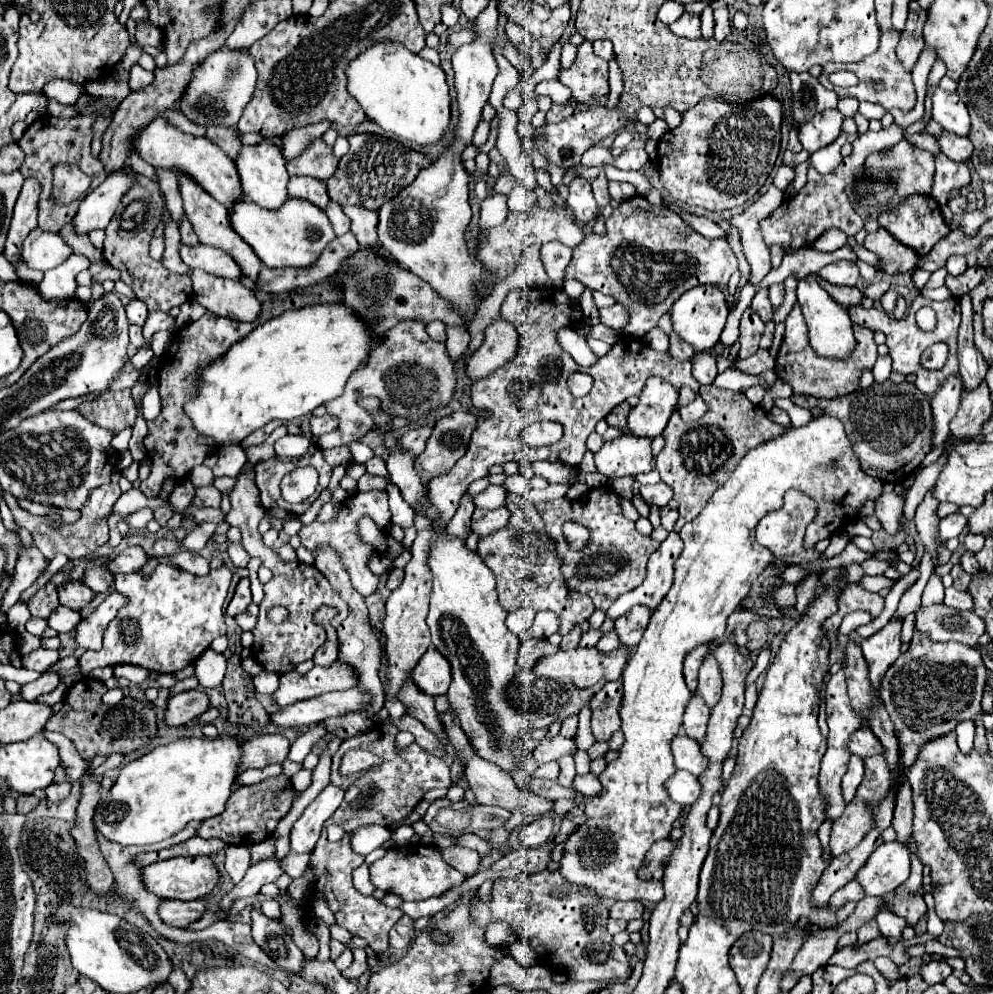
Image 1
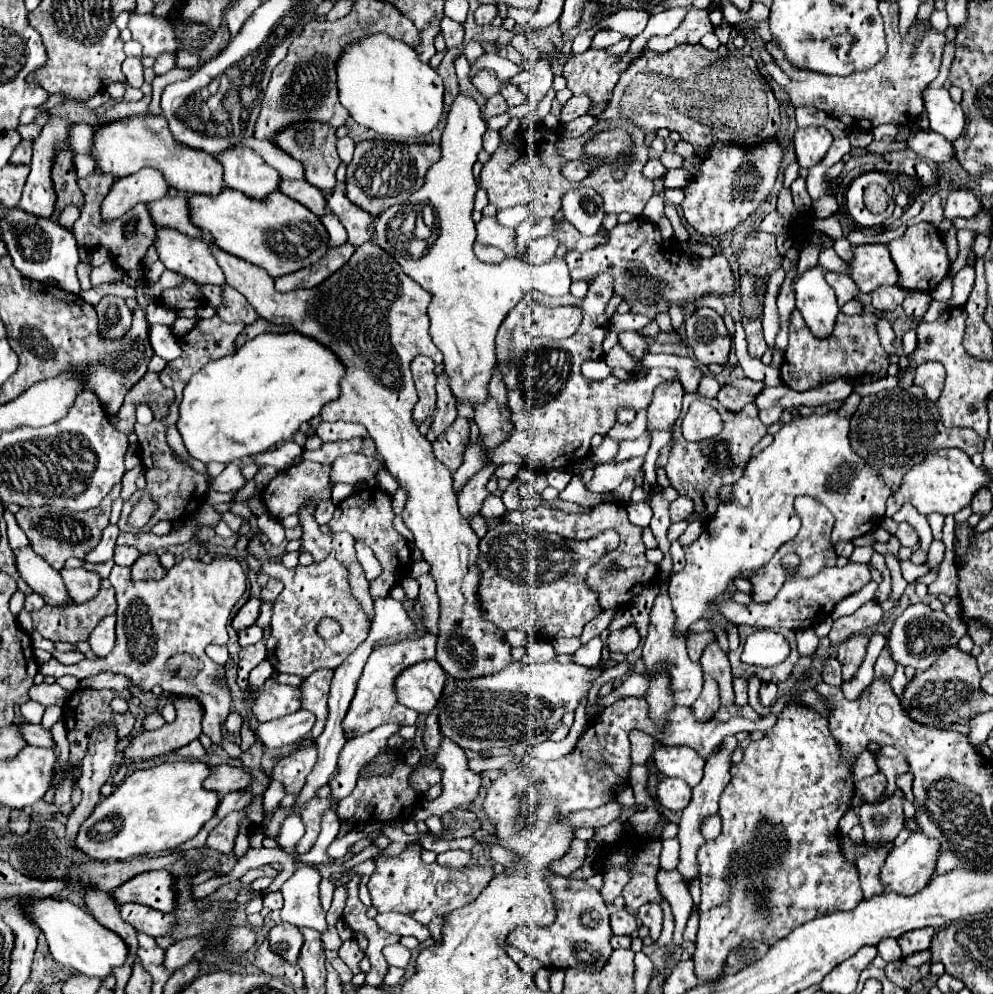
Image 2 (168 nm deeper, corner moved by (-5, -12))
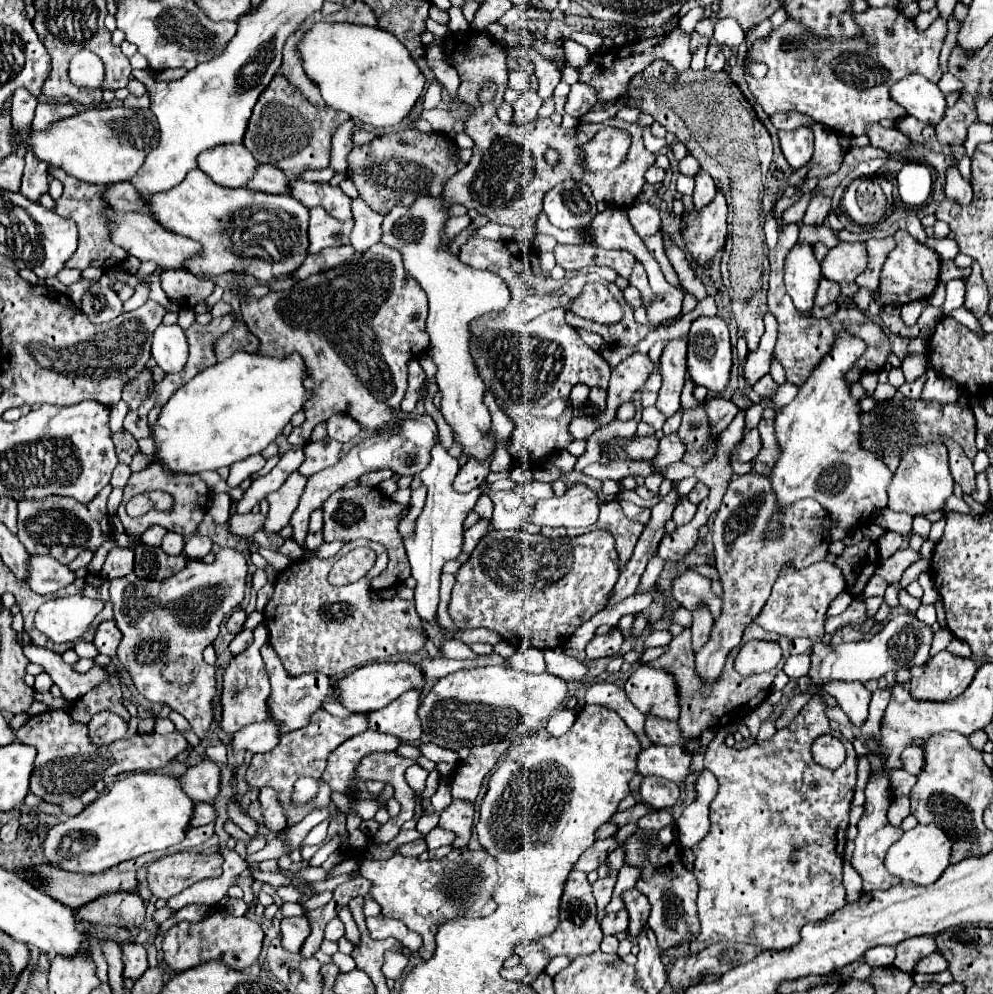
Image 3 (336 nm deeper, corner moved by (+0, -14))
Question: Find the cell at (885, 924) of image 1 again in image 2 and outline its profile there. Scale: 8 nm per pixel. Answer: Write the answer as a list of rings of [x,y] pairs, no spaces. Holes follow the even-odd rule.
[[[888,937],[888,941],[880,941],[880,945],[878,945],[878,955],[880,955],[884,961],[902,959],[898,941],[892,941],[892,937]]]

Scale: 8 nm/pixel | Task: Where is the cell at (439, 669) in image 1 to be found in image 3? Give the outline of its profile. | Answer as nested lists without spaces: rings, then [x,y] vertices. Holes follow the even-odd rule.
[[[383,661],[383,663],[369,663],[345,675],[343,679],[335,681],[331,685],[331,693],[337,695],[339,691],[339,703],[351,713],[369,713],[393,703],[401,693],[409,689],[419,689],[419,687],[423,687],[423,673],[417,665],[409,661],[397,661],[397,663]]]

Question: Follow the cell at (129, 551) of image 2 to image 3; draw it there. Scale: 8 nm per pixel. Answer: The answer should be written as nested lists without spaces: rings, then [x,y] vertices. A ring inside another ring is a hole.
[[[115,547],[109,551],[103,567],[101,567],[101,575],[105,579],[115,579],[115,577],[125,577],[133,571],[133,549],[123,549],[123,547]]]

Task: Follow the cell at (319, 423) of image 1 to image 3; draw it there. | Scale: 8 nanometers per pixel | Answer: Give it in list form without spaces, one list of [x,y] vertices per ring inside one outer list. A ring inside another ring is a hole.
[[[333,415],[327,421],[327,431],[329,431],[329,437],[331,439],[337,439],[341,443],[347,443],[347,441],[355,439],[361,433],[361,427],[359,427],[359,423],[355,423],[347,415]]]

